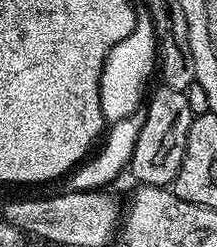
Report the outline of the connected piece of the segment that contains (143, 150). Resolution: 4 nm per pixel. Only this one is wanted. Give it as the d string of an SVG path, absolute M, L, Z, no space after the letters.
M158 86L158 89L152 92L149 93L148 103L144 108L143 128L136 138L128 172L138 179L139 185L170 186L173 185L176 174L180 170L180 162L184 158L184 150L188 142L188 126L194 121L195 115L188 106L188 98L184 92L165 86Z

